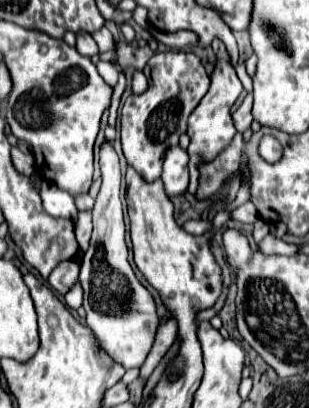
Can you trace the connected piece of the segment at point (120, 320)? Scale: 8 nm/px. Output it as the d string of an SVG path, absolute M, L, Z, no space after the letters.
M104 141L100 145L100 171L102 185L94 203L94 233L90 239L90 249L82 257L80 285L84 291L86 323L94 331L100 349L104 349L116 363L130 367L140 367L150 353L154 335L158 331L156 305L150 293L136 279L124 241L124 217L120 203L120 165L112 143Z

